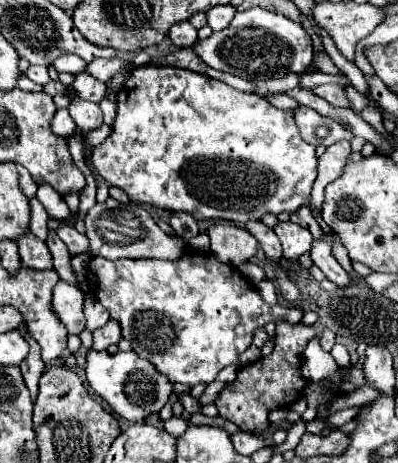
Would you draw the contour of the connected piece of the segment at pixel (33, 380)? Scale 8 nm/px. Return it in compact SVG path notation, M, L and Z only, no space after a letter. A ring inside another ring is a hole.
M23 332L23 338L29 344L29 354L23 360L23 364L19 364L19 368L21 368L23 380L25 380L31 396L35 400L35 396L37 396L37 384L39 384L39 378L41 378L41 374L45 370L45 364L43 364L41 356L39 356L39 344L35 342L35 338L29 332Z

